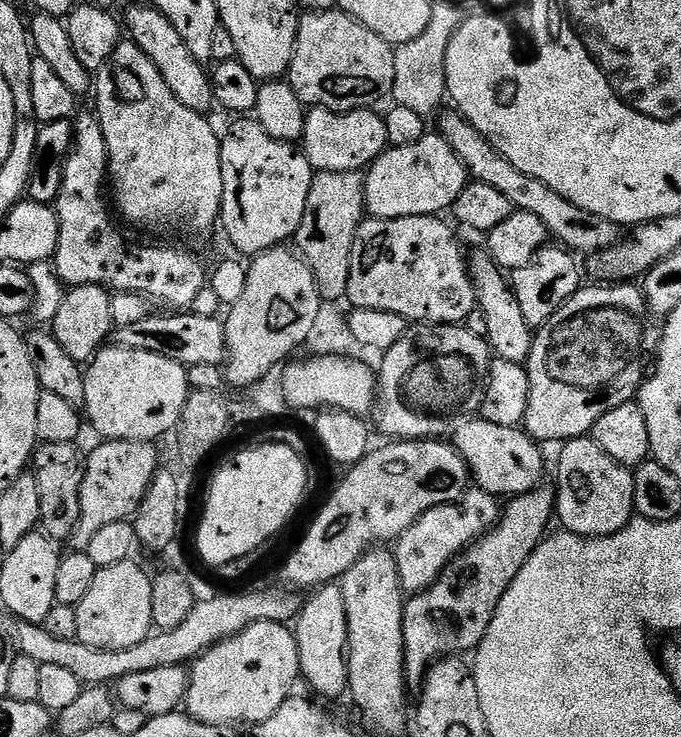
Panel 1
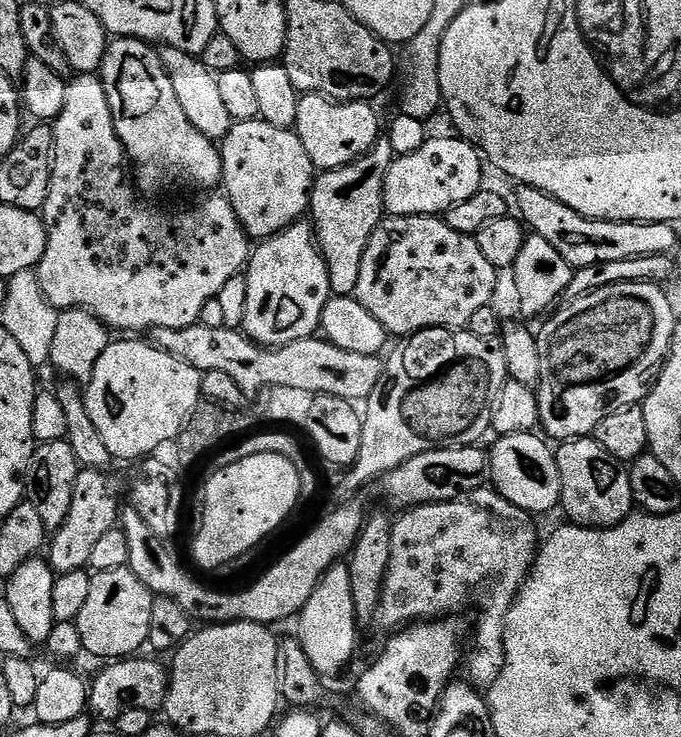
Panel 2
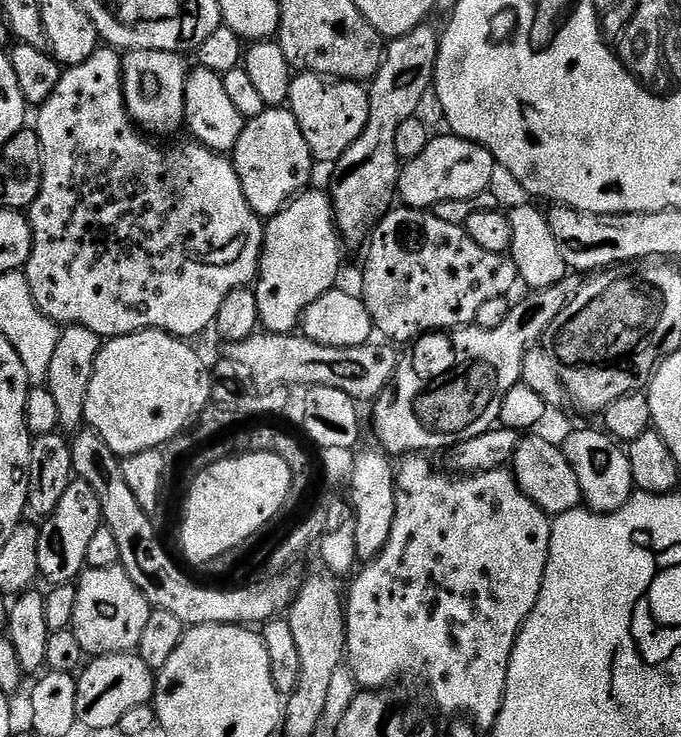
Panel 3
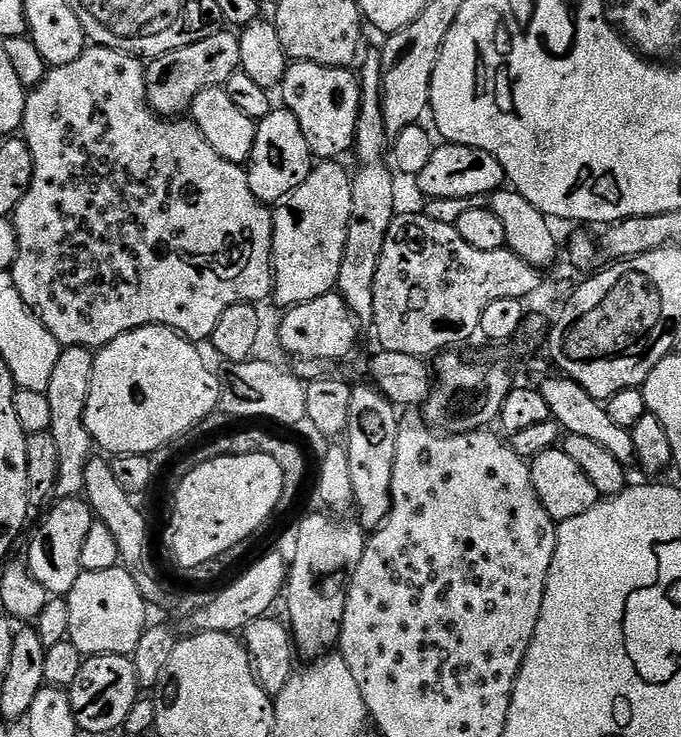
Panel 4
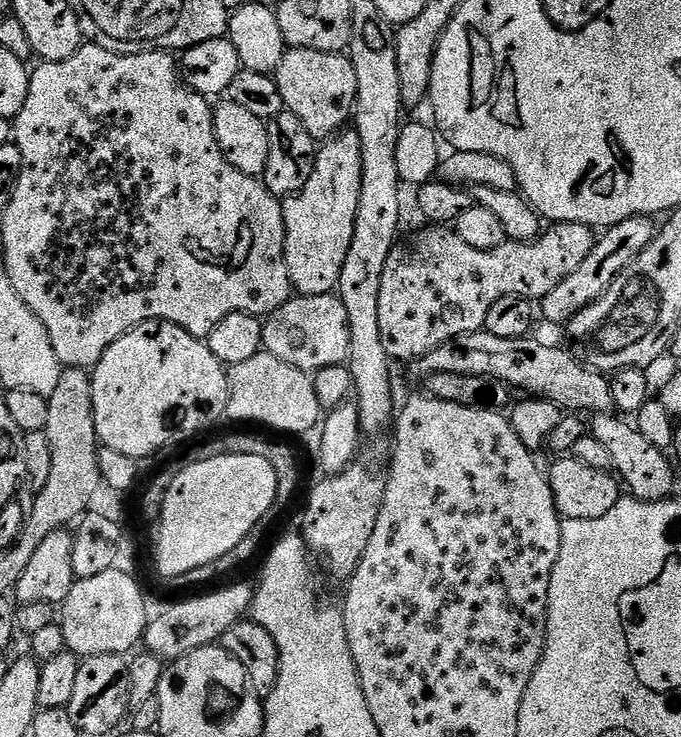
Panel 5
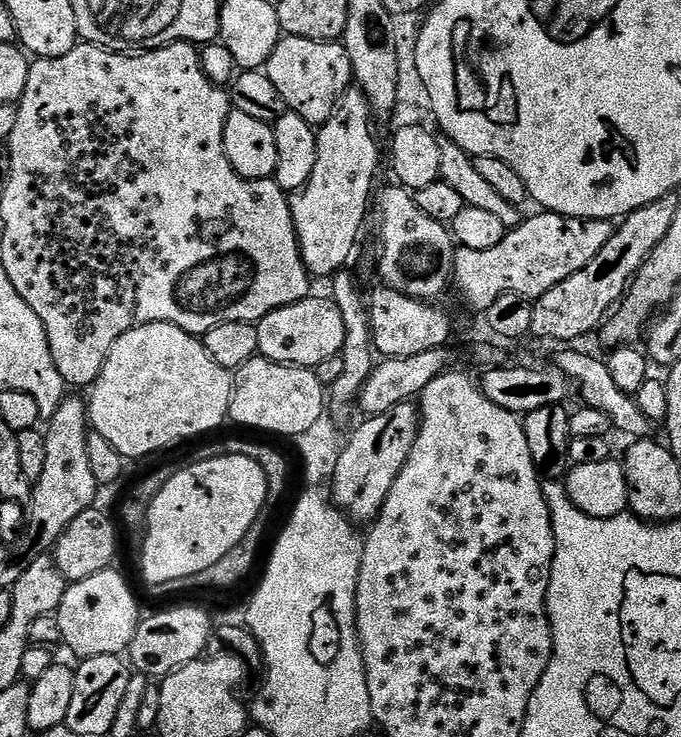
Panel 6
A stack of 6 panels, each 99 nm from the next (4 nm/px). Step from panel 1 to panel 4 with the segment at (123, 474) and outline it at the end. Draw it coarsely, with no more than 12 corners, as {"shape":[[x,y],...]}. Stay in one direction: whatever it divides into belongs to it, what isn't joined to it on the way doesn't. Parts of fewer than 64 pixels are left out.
{"shape":[[80,496],[52,506],[28,569],[53,597],[80,577],[94,517]]}

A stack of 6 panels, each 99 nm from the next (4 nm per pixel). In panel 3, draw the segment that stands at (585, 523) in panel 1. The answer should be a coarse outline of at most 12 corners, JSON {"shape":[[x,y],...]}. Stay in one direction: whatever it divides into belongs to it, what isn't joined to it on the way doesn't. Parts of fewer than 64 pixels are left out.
{"shape":[[580,428],[562,441],[593,512],[632,497],[627,451],[607,432]]}

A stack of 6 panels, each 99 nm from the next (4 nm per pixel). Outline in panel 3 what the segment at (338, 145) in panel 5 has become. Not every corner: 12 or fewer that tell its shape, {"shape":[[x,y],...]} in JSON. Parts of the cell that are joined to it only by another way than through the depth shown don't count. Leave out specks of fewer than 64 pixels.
{"shape":[[305,190],[264,226],[261,325],[292,334],[337,287],[332,197]]}

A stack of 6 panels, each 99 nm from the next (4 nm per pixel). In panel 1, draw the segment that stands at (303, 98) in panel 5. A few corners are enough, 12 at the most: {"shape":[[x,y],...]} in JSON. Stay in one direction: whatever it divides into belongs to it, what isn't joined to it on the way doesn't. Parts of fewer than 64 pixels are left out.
{"shape":[[372,108],[307,109],[316,172],[360,172],[389,147]]}

